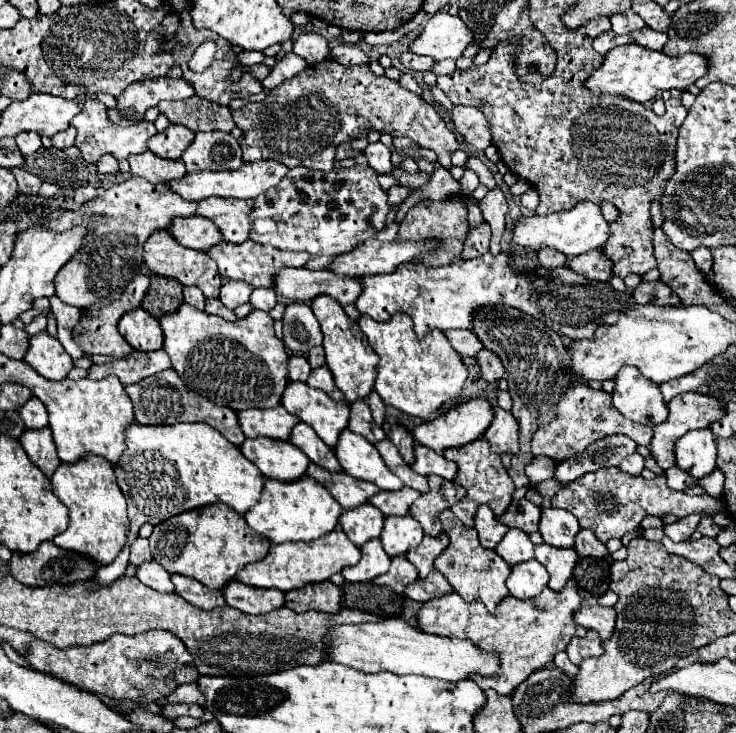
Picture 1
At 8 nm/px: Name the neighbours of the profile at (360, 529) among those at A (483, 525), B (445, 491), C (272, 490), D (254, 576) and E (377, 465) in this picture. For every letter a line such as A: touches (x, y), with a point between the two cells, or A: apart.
A: apart
B: apart
C: touches (339, 517)
D: touches (348, 537)
E: apart

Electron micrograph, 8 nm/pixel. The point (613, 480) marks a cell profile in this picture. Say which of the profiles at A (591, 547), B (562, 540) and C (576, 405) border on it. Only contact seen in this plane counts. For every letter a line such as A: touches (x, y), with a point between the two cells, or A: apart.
A: touches (594, 533)
B: touches (569, 512)
C: apart

